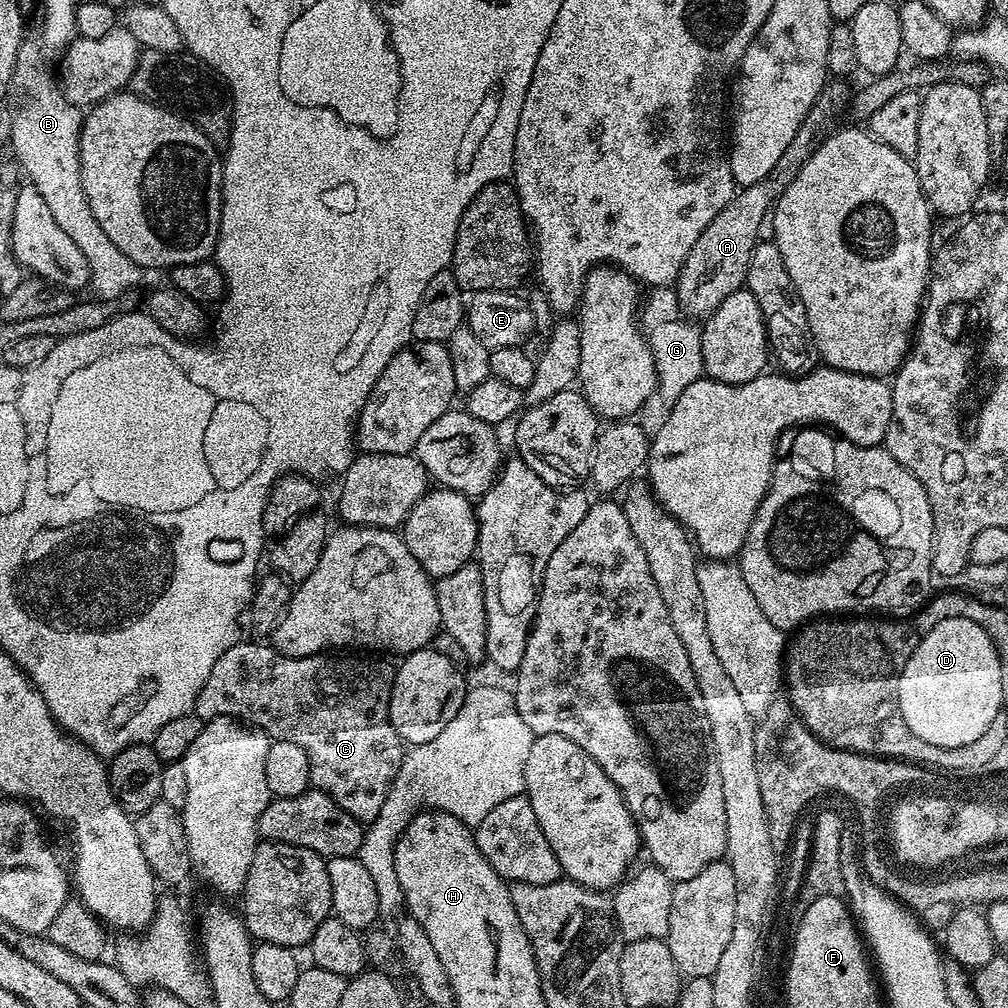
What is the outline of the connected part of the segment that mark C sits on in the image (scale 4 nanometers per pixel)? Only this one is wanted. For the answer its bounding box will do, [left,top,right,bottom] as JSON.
[194,642,406,826]

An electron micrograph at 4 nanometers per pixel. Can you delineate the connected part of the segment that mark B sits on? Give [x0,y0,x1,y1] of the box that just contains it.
[10,64,142,300]

